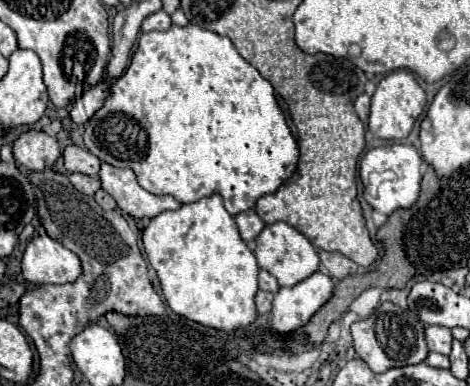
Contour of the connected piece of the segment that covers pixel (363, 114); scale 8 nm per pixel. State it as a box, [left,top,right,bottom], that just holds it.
[355,93,371,123]

